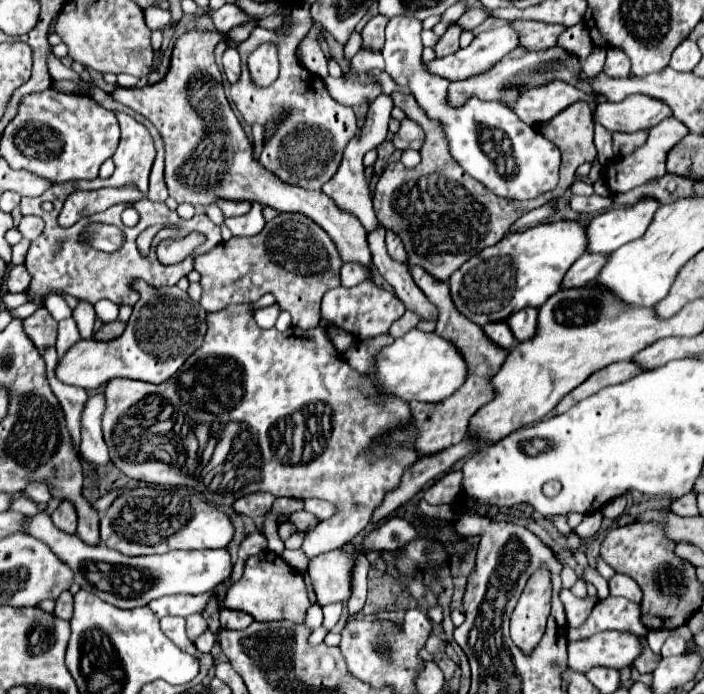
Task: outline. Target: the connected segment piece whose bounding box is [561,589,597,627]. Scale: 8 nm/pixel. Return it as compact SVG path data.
M561 589L561 601L565 605L565 613L567 613L569 627L579 627L589 617L589 613L591 613L591 609L593 609L593 605L595 605L597 599L595 597L577 599L567 589Z

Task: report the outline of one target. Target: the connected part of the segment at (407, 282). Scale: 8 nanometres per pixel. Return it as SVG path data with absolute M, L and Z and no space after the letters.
M379 227L377 231L369 233L369 247L373 255L373 265L381 273L381 277L393 287L395 295L405 303L405 307L417 313L421 319L431 319L437 315L437 307L425 297L425 293L413 281L407 265L399 265L391 261L385 249L385 229Z

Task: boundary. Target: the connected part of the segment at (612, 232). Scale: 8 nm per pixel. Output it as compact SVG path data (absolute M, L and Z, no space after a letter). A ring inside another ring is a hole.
M643 199L631 207L613 207L595 215L585 227L587 251L611 255L621 245L639 239L651 223L655 209L659 209L659 201Z

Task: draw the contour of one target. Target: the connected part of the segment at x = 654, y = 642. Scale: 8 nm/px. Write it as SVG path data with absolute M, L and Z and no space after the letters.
M661 629L661 631L649 631L647 635L647 641L649 641L649 647L653 649L653 653L657 657L661 657L661 647L663 647L663 641L669 637L669 629Z

